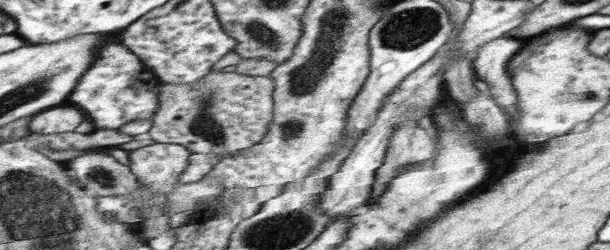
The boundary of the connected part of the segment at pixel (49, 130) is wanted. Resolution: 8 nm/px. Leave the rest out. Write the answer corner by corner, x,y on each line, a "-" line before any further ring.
70,103
55,106
36,114
31,122
31,129
34,134
43,135
77,131
85,121
85,115
87,114
83,109

